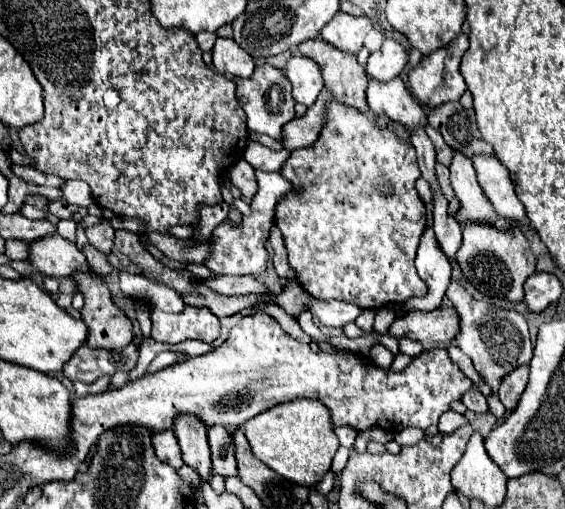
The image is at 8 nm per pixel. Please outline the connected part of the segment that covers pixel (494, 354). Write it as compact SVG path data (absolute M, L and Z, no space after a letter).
M451 280L445 296L453 302L453 308L461 318L461 330L455 338L457 346L473 360L475 368L481 372L485 382L497 392L501 378L511 370L519 368L521 364L529 364L533 356L533 346L529 340L529 328L525 316L511 306L497 306L473 298L471 294L465 292L465 288L457 280Z

